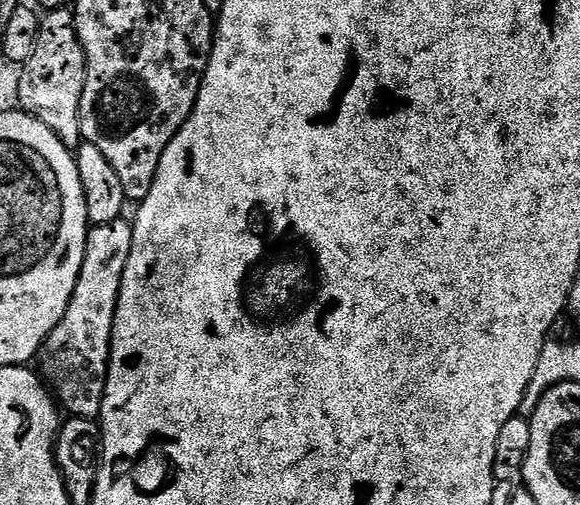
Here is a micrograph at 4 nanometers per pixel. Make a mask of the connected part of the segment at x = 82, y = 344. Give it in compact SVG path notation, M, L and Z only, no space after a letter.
M121 217L114 221L95 224L89 230L86 241L86 253L82 261L82 269L78 273L78 281L74 285L74 293L70 297L70 305L62 317L62 321L48 334L48 339L38 356L39 374L50 388L59 406L69 416L77 419L96 419L102 409L102 401L108 384L108 358L112 356L112 330L118 297L122 289L122 273L126 273L126 261L130 261L130 249L134 245L132 223Z

